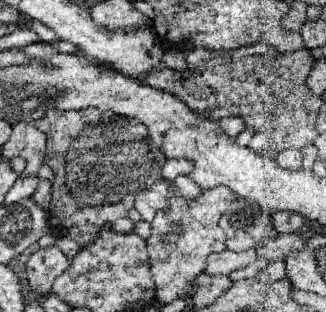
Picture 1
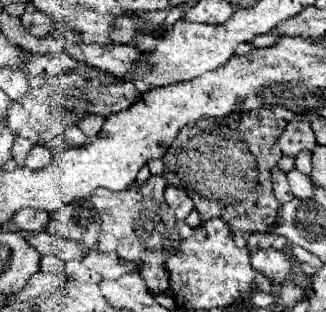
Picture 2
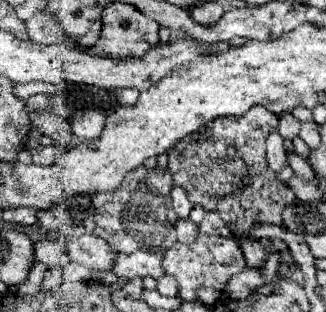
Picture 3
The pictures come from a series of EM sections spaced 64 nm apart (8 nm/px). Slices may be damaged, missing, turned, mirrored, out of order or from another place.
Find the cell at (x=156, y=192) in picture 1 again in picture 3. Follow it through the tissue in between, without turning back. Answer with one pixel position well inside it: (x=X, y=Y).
(x=180, y=197)

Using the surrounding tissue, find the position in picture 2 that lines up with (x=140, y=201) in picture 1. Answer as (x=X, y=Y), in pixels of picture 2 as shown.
(x=185, y=201)

